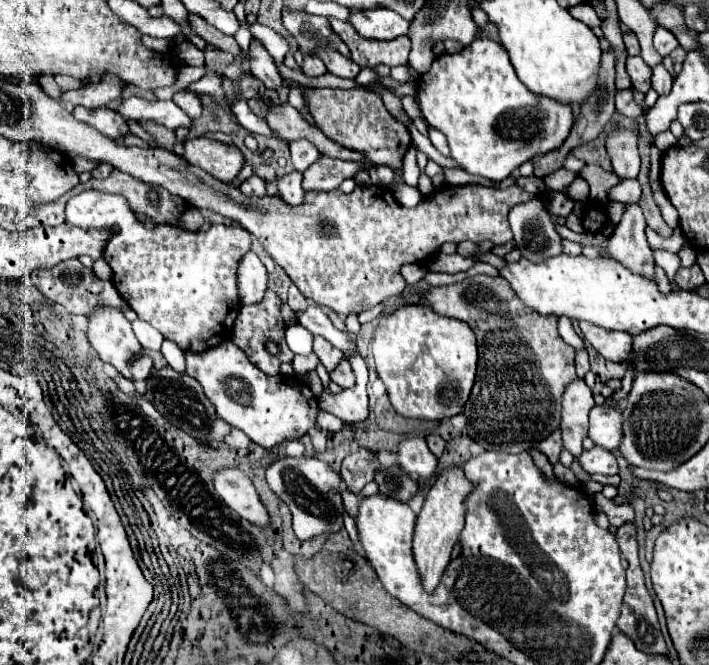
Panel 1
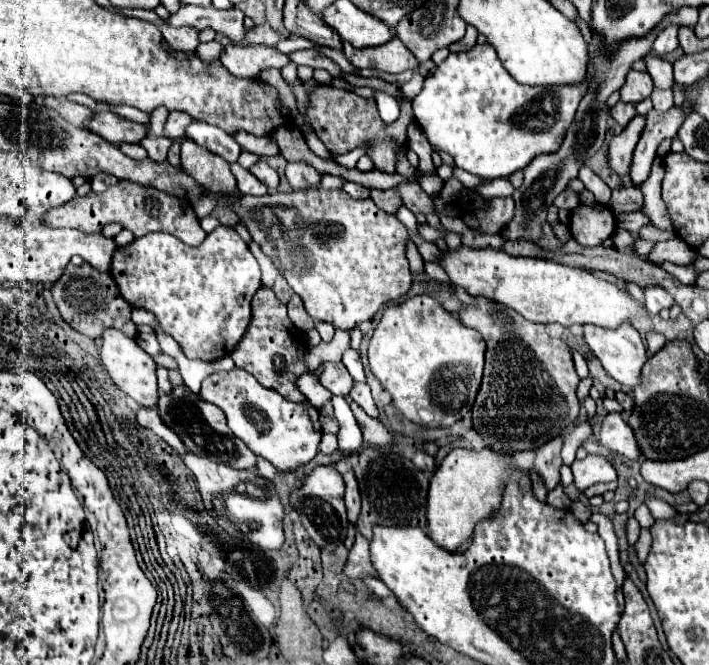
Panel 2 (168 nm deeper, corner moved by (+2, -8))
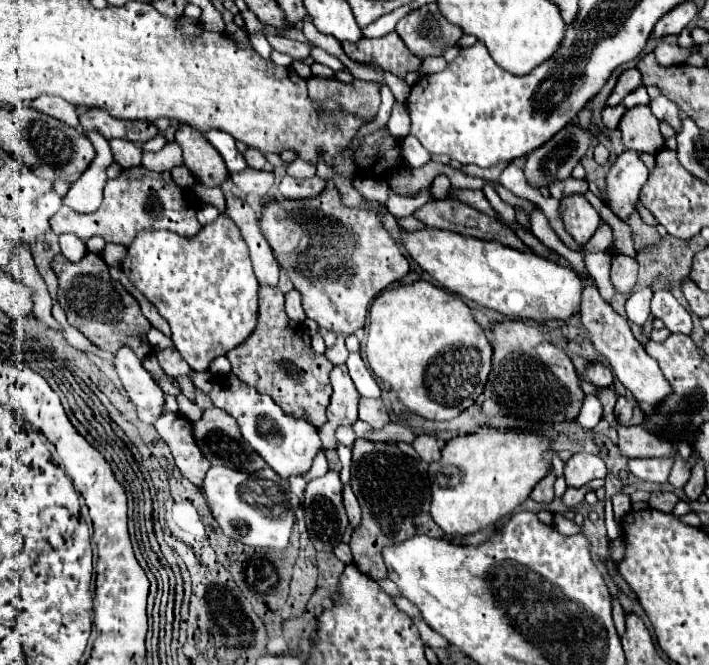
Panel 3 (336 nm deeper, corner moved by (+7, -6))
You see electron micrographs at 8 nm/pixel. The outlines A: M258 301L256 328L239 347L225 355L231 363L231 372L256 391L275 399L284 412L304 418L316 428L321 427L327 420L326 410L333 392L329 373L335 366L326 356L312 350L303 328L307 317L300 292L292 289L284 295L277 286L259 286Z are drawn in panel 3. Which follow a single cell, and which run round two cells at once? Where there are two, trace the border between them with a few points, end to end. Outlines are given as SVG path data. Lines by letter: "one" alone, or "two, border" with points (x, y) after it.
A: two, border (285, 295), (284, 312), (293, 321), (302, 324)

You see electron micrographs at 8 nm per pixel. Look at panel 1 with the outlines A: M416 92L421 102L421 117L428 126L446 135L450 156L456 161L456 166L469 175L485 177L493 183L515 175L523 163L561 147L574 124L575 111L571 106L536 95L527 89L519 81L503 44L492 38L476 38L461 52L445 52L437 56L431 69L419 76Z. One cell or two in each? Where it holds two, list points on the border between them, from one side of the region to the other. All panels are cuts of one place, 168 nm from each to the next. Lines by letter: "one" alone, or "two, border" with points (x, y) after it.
A: one

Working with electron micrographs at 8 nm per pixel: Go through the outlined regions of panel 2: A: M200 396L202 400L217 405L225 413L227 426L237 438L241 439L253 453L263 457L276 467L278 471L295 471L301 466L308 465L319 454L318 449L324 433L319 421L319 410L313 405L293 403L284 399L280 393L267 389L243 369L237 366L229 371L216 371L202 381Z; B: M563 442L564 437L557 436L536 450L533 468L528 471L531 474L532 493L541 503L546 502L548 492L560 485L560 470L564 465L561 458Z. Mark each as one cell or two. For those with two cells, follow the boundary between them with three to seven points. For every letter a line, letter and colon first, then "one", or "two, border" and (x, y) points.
A: one
B: two, border (532, 468), (542, 481), (547, 492)

